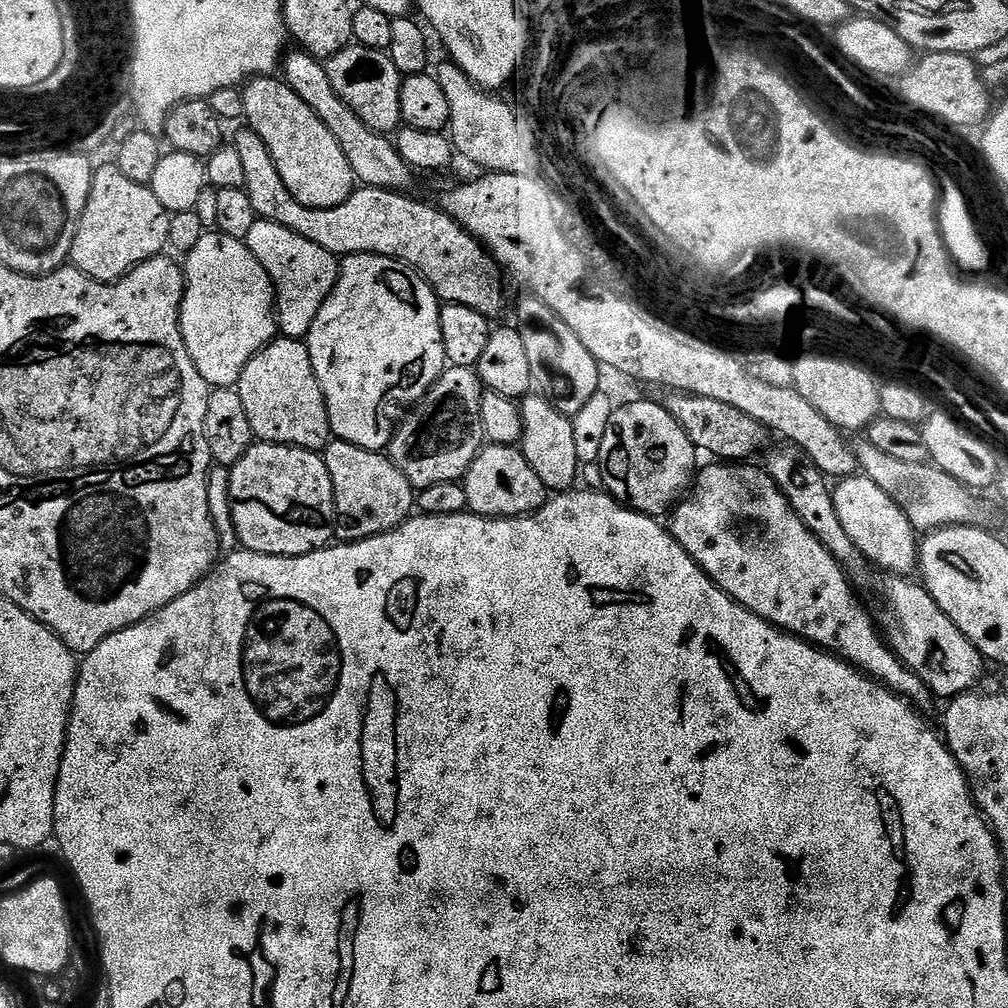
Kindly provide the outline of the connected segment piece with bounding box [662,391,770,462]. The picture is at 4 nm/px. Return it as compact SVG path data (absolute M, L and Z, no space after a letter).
M669 391L666 396L668 397L663 397L662 400L665 410L680 423L693 446L701 453L709 452L712 455L709 457L719 458L724 462L744 462L747 461L747 456L754 455L770 437L769 430L749 414L744 414L741 410L734 409L724 402L715 401L714 398L689 395L679 391Z

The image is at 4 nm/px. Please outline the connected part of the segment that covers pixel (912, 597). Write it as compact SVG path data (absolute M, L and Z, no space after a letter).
M906 576L883 577L880 588L884 591L884 624L882 632L896 657L927 686L933 697L951 698L973 691L984 676L986 661L966 634L950 622L950 618L934 602L923 583Z

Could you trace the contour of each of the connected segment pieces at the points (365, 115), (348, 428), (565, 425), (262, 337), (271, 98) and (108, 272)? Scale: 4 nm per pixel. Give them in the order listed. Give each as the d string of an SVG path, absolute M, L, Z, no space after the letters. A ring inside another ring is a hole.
M355 42L323 61L326 78L345 106L372 132L392 134L401 127L400 85L402 77L387 51L379 52Z
M355 252L352 256L346 256L340 260L340 277L336 280L334 290L326 298L322 310L318 310L318 318L314 318L314 326L310 326L306 337L310 362L314 366L314 374L318 378L320 388L324 391L330 426L335 439L345 440L371 452L384 452L387 449L388 443L392 441L392 435L396 433L402 413L411 409L413 404L417 404L436 385L438 377L444 373L446 361L440 325L441 307L441 301L435 290L429 286L428 281L419 272L405 266L401 261L394 260L390 256L376 256L372 252Z
M543 394L523 397L520 417L524 423L522 451L526 462L530 462L534 474L542 478L545 488L556 494L569 491L575 485L572 483L577 483L581 475L581 463L574 443L574 426L571 419L563 416Z
M219 230L205 231L187 256L188 261L183 261L182 264L184 301L180 303L180 329L194 366L198 366L204 381L216 388L231 388L239 385L242 370L250 362L250 358L254 358L254 354L277 339L278 316L274 311L276 290L247 243L230 238Z
M261 74L243 85L244 116L248 119L245 120L247 127L251 128L253 132L257 132L262 138L262 142L266 142L266 146L278 166L278 174L282 174L282 182L286 182L290 194L302 206L333 208L346 202L346 198L350 198L356 191L358 181L346 154L342 154L342 146L338 146L338 138L334 138L334 134L330 134L330 130L324 125L322 118L318 118L318 114L314 114L314 110L310 110L310 106L306 106L306 102L302 102L302 98L298 98L296 91L288 87L283 79L272 79L276 78L268 74Z
M115 166L97 167L92 173L88 205L72 243L71 263L84 275L101 282L115 282L137 264L161 255L168 244L170 213L147 184L130 182Z

